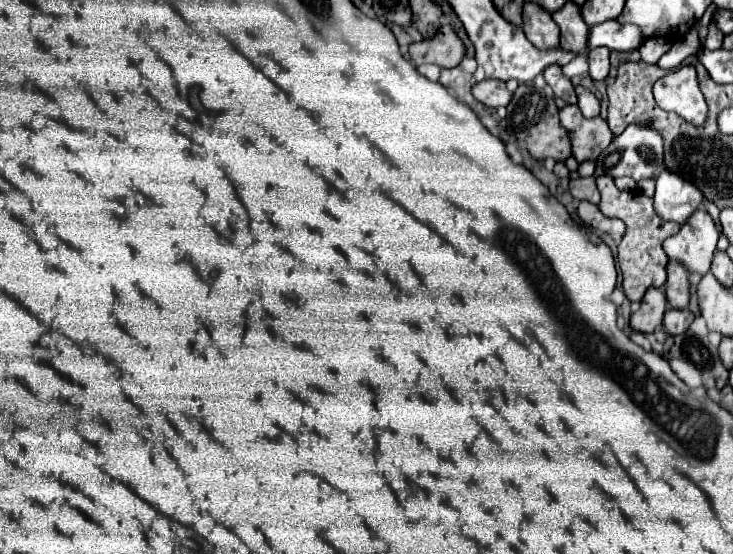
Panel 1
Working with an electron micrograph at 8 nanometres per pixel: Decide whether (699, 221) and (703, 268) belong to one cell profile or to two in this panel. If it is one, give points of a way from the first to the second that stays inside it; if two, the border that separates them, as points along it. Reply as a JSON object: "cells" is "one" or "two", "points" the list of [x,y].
{"cells":"one","points":[[705,237],[694,253]]}

